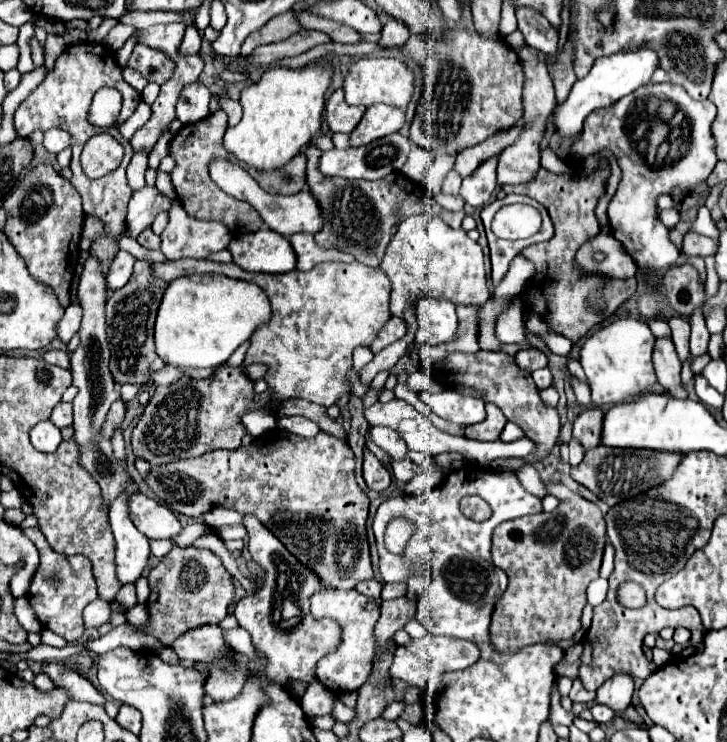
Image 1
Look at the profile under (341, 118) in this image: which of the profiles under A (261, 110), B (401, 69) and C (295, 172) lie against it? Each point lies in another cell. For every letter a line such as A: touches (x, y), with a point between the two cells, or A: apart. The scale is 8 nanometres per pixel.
A: touches (324, 109)
B: touches (349, 103)
C: apart

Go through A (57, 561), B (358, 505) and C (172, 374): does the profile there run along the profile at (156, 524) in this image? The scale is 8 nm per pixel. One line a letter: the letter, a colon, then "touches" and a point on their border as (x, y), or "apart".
A: apart
B: touches (168, 507)
C: apart

